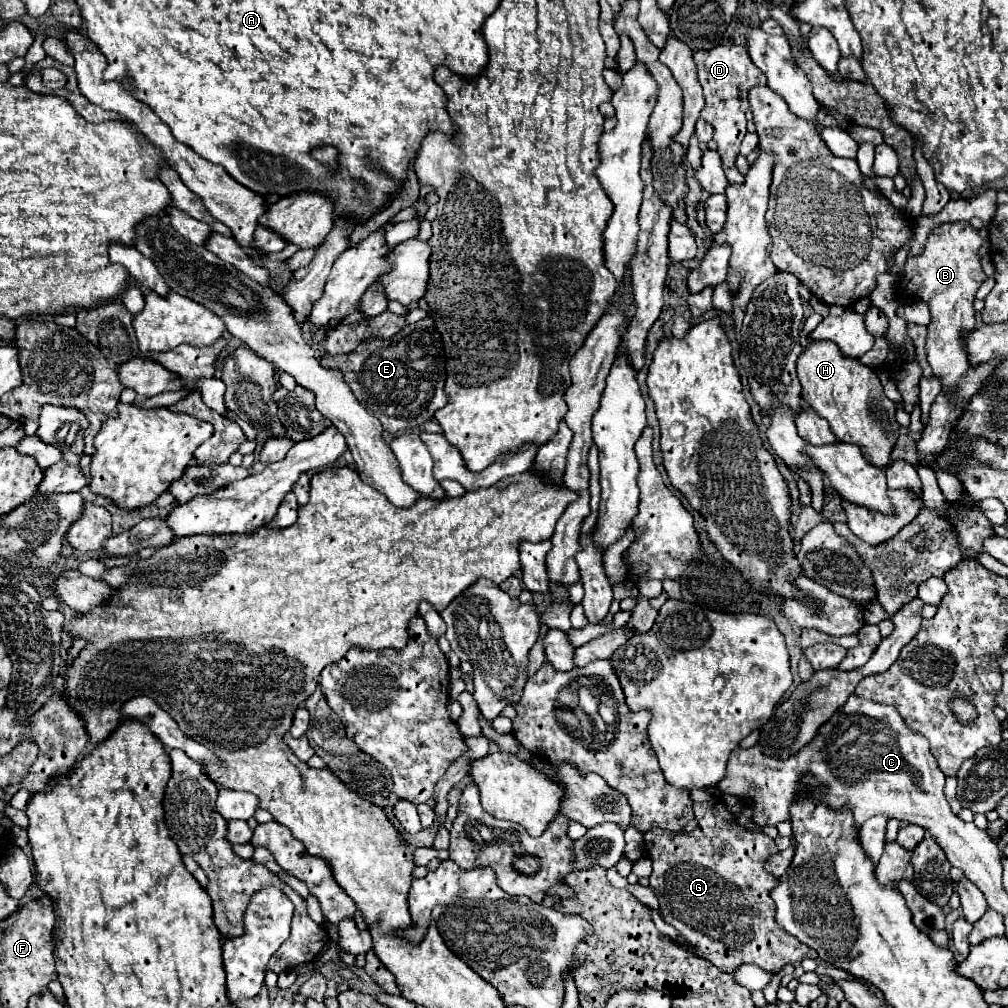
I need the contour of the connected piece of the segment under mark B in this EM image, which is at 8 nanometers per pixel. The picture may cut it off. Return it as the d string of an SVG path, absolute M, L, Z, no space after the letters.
M957 221L957 223L943 223L937 229L933 229L927 237L927 243L919 255L909 255L903 267L903 273L899 277L899 287L903 291L917 291L919 299L925 301L931 309L931 323L929 323L929 335L927 335L927 361L933 369L933 373L941 379L943 393L951 397L951 401L957 401L955 385L967 375L969 365L967 365L967 353L963 353L963 341L959 341L959 333L963 329L973 329L975 327L975 293L985 281L985 273L981 269L979 261L979 247L981 247L981 237L967 221Z

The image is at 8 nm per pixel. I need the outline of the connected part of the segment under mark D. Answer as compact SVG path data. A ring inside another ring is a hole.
M719 45L709 51L695 51L697 75L705 95L705 107L701 117L713 125L713 141L723 159L723 171L729 183L743 183L743 175L735 169L735 157L739 155L739 145L745 137L745 111L749 109L747 91L755 85L763 85L763 73L753 65L749 53L741 45Z

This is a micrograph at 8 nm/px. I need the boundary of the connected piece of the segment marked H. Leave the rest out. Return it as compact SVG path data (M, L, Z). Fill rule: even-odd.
M807 337L807 347L797 359L797 377L803 387L803 391L801 391L803 399L807 401L807 405L811 409L815 409L815 413L819 417L827 419L833 435L843 443L855 443L871 465L885 467L889 461L891 449L897 441L899 425L895 421L895 403L891 399L887 399L887 395L883 393L883 385L881 385L877 373L871 367L863 365L859 359L845 357L833 341L811 341L811 337Z

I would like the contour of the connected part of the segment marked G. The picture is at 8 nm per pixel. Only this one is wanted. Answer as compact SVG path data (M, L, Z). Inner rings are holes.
M693 789L693 791L691 791L691 799L693 799L693 811L695 811L695 819L697 819L697 827L695 827L691 833L667 833L667 831L661 831L661 829L649 829L649 831L643 835L645 851L647 851L647 855L649 855L651 861L653 861L653 873L651 873L651 877L649 877L649 887L655 891L655 895L657 895L657 899L659 899L659 905L661 905L661 913L663 913L665 923L673 925L673 927L679 931L679 935L681 935L687 943L691 943L691 947L695 949L695 953L697 953L699 957L711 961L713 965L717 965L719 969L729 971L729 973L733 973L733 969L735 969L737 965L741 965L741 963L755 963L755 965L759 965L759 967L765 969L765 971L779 971L779 969L781 969L783 965L787 965L787 963L801 963L803 959L817 959L817 951L815 951L815 949L803 945L797 937L793 937L793 935L789 935L787 931L783 931L783 929L779 927L779 923L775 921L775 901L771 899L769 893L771 893L771 889L775 889L781 881L779 881L779 877L771 875L771 873L765 869L769 857L779 851L777 845L775 845L775 841L773 841L771 837L767 837L765 833L749 833L749 831L745 831L743 827L739 827L739 825L735 823L735 817L727 811L725 803L719 801L719 797L707 793L705 789ZM723 843L729 843L731 853L725 853L725 855L721 853L721 845L723 845Z

